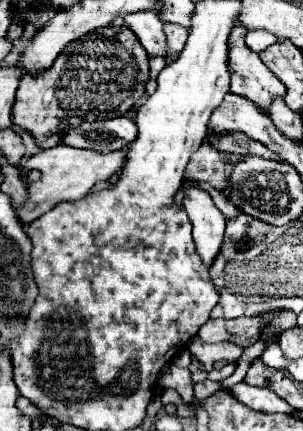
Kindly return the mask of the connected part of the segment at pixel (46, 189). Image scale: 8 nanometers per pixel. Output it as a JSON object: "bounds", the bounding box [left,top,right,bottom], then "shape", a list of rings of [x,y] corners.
{"bounds":[18,145,128,225],"shape":[[[56,145],[52,149],[38,151],[24,165],[20,165],[22,169],[42,171],[42,179],[30,183],[30,187],[28,187],[28,191],[30,191],[28,203],[18,209],[20,221],[26,225],[62,201],[78,201],[78,199],[86,197],[96,183],[108,181],[112,175],[120,173],[120,169],[126,163],[126,155],[128,155],[128,147],[122,147],[112,153],[94,153],[94,151],[86,151],[86,149],[74,149],[68,145]]]}

